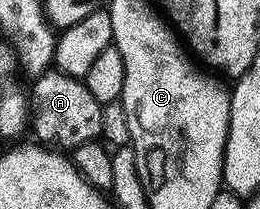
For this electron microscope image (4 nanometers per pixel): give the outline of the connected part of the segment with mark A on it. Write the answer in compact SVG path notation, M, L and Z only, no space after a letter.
M44 73L34 80L35 83L31 87L31 95L29 91L29 115L33 120L33 127L35 123L35 135L34 138L38 140L40 144L43 145L54 145L59 149L67 149L63 147L68 147L68 149L74 149L76 147L82 146L83 143L94 143L100 138L103 134L102 129L102 115L103 115L103 106L104 104L99 103L94 97L93 93L89 93L86 82L80 81L78 78L70 77L62 73Z

